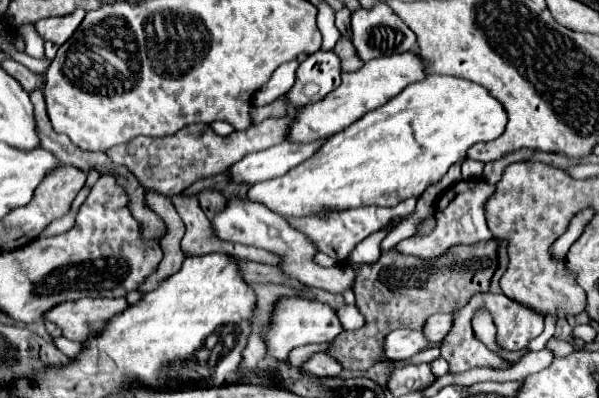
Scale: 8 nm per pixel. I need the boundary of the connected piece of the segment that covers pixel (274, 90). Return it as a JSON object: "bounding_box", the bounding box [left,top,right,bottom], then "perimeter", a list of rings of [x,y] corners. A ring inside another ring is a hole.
{"bounding_box":[255,60,299,106],"perimeter":[[[293,60],[289,64],[283,64],[281,68],[277,68],[271,76],[271,80],[255,94],[255,106],[265,106],[275,102],[279,96],[287,94],[293,84],[295,84],[295,70],[297,70],[299,62]]]}

